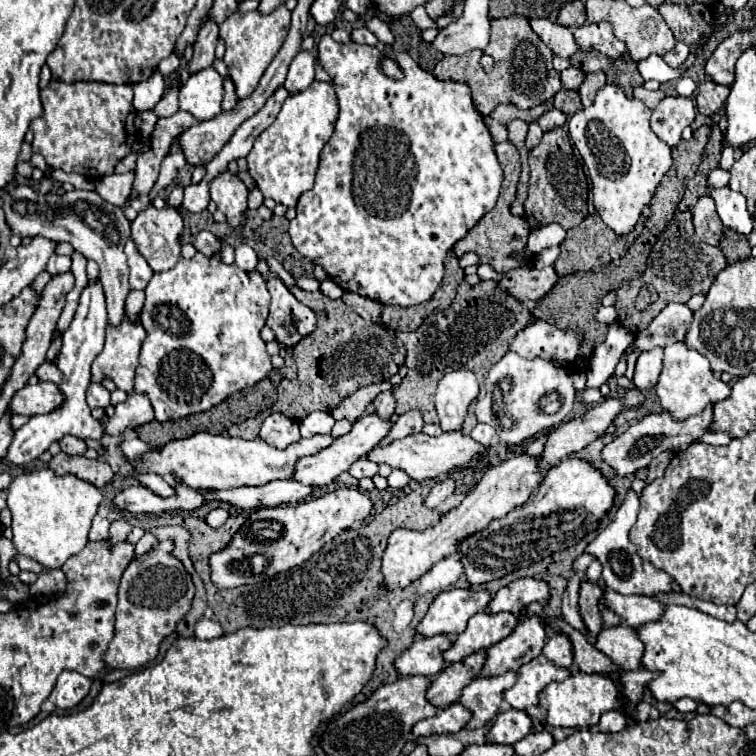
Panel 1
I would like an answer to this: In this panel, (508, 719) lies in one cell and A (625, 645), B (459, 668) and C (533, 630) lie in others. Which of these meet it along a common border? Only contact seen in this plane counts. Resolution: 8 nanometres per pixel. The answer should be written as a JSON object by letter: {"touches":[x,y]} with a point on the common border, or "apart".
{"A":"apart","B":"apart","C":"apart"}

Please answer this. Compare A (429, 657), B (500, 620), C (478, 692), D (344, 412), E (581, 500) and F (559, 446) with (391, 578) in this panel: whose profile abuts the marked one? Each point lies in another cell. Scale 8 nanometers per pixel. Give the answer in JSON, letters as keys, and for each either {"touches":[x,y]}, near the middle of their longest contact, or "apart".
{"A":"apart","B":"apart","C":"apart","D":"apart","E":{"touches":[503,515]},"F":{"touches":[538,467]}}

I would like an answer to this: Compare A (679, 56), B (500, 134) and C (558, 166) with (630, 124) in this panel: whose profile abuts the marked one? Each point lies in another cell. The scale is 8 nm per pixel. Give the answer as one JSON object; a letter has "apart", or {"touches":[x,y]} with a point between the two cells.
{"A":"apart","B":"apart","C":{"touches":[580,159]}}

